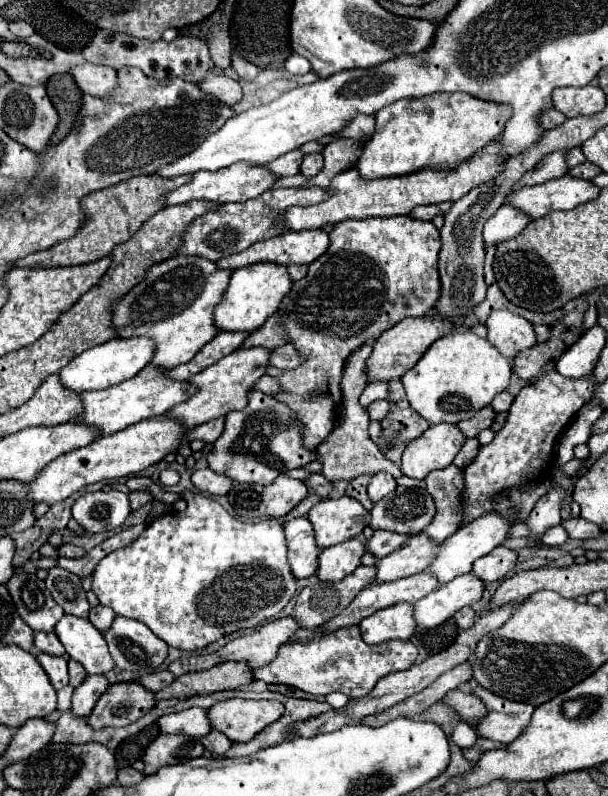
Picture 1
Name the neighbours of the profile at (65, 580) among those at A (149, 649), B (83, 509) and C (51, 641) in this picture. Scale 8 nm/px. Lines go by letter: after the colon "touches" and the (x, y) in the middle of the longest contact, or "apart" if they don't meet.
A: apart
B: apart
C: apart

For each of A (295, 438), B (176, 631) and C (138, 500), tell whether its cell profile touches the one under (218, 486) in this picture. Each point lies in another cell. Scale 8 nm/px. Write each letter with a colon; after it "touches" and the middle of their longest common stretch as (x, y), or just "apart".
A: touches (221, 473)
B: touches (208, 494)
C: apart

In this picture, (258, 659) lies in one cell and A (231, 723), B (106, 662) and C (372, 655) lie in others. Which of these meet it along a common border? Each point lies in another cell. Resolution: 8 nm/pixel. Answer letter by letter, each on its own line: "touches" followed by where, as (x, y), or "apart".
A: apart
B: apart
C: touches (275, 657)

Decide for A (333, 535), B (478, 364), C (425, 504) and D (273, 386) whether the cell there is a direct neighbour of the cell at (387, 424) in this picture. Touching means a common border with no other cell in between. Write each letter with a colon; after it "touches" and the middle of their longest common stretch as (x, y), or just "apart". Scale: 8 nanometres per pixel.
A: apart
B: touches (410, 404)
C: apart
D: apart

